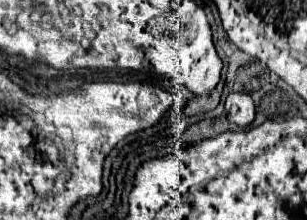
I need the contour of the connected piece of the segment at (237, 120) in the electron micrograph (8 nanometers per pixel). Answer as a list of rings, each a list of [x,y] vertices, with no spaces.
[[[232,92],[226,96],[226,118],[238,126],[248,126],[254,120],[254,102],[250,94]]]

